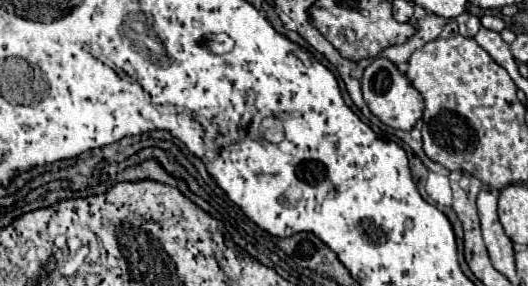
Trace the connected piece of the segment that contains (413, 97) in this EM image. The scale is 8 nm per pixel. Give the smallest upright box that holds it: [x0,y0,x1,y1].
[361,58,425,130]

